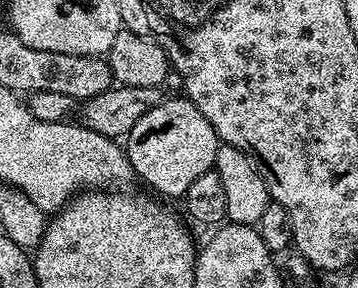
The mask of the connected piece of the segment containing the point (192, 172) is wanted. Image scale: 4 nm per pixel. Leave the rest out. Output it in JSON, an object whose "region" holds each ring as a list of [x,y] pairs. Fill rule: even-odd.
{"region":[[[167,96],[124,138],[126,157],[134,168],[134,177],[151,185],[166,197],[185,198],[190,184],[204,171],[214,168],[219,139],[212,123],[204,119],[200,107],[196,107],[189,97]]]}

